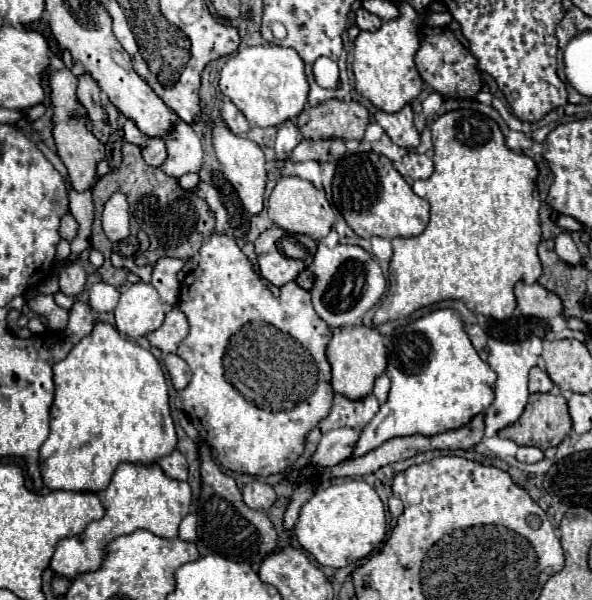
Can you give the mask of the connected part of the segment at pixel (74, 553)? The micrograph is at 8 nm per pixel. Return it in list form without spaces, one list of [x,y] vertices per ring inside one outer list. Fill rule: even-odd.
[[[120,463],[112,475],[108,489],[102,491],[98,497],[102,503],[106,503],[106,515],[100,521],[92,521],[80,535],[58,541],[56,551],[50,559],[50,569],[56,577],[66,577],[74,581],[84,573],[98,571],[106,559],[108,543],[120,535],[130,535],[136,529],[146,529],[162,539],[178,537],[178,525],[190,509],[192,493],[186,481],[164,477],[158,463],[154,463],[154,467]]]

